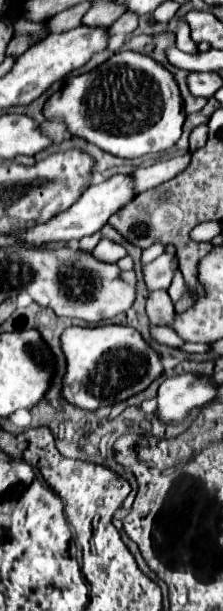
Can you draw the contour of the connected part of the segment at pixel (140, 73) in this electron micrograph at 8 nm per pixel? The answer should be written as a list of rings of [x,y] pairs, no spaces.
[[[134,51],[116,53],[112,55],[112,59],[102,63],[94,71],[70,77],[64,89],[48,99],[44,113],[48,119],[62,117],[72,135],[82,137],[98,145],[102,151],[108,151],[122,159],[138,159],[142,155],[162,153],[172,149],[182,135],[182,123],[186,119],[182,97],[172,73],[166,71],[162,65],[158,65],[154,59]]]

